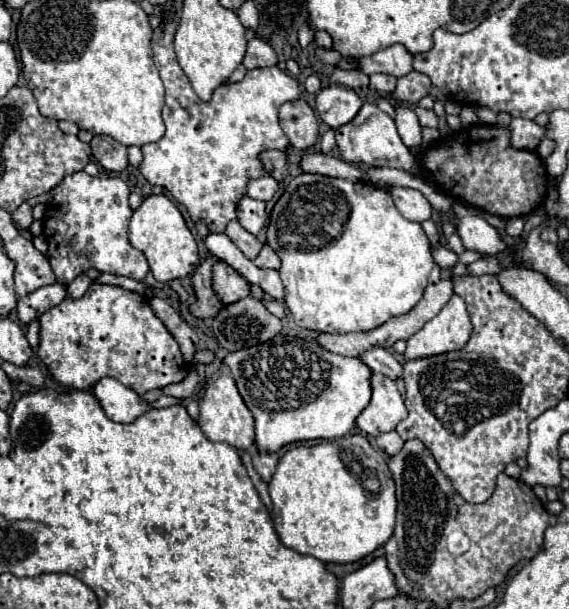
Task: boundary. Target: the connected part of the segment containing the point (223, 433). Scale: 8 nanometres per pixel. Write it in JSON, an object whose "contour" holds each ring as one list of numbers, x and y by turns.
{"contour":[[219,376,205,390,201,400,199,426,211,442,227,442,237,450,249,450,255,444,255,420,251,410,245,406,241,394,237,392,235,380,231,376]]}

